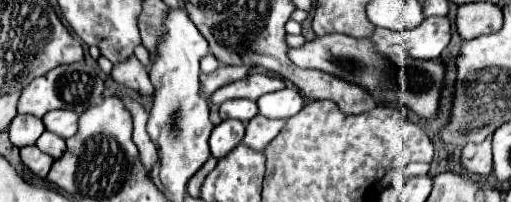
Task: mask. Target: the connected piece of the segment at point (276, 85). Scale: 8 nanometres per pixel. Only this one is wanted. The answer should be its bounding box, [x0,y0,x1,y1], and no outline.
[210,74,286,106]

